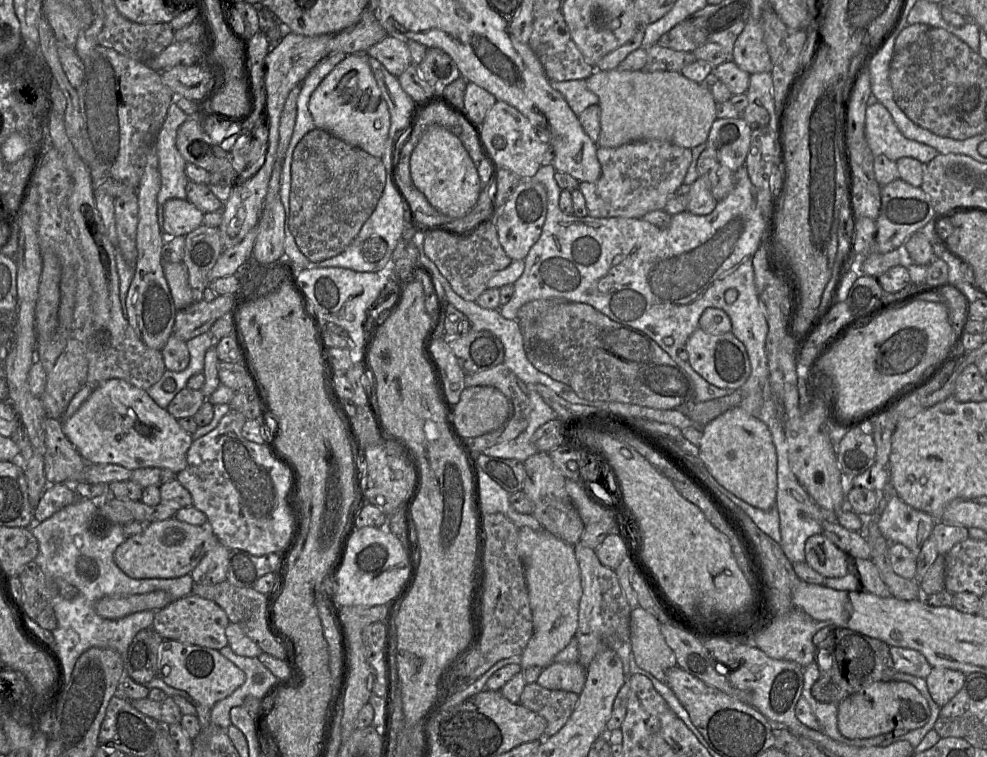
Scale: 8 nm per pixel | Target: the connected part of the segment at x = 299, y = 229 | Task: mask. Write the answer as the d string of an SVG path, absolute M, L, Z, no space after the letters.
M324 130L308 132L293 152L289 195L289 228L303 255L311 262L321 262L341 254L372 215L386 180L382 159Z

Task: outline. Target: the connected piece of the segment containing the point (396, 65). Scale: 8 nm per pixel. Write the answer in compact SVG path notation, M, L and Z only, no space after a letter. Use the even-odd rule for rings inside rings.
M387 35L365 53L377 59L392 75L400 76L412 64L410 50L405 40Z

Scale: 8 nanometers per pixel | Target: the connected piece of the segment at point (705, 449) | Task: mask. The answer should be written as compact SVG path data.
M740 406L730 408L705 424L698 444L699 458L724 488L749 505L769 510L777 494L777 459L771 433L759 419Z

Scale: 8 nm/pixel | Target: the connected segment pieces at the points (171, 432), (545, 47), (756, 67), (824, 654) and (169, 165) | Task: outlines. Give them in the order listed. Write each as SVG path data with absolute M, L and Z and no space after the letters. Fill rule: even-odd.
M110 379L92 390L89 397L83 402L79 409L68 418L61 419L62 431L74 447L78 450L80 455L88 464L116 464L123 466L131 471L139 468L166 468L171 470L174 474L178 474L187 467L187 452L194 441L190 434L183 430L176 418L174 418L167 409L158 406L154 400L149 396L148 392L137 388L122 379Z
M561 12L534 19L529 47L541 62L546 76L550 81L585 80L594 72L570 36L569 29Z
M749 17L746 20L743 31L734 43L733 61L749 74L771 72L771 59L760 19Z
M835 627L833 633L817 645L814 662L818 665L819 678L812 687L813 697L819 702L836 705L874 682L892 681L893 675L897 673L889 645L841 627Z
M172 102L164 124L159 131L156 140L155 140L155 150L158 155L159 161L159 172L161 176L161 186L157 195L157 219L161 232L167 237L164 233L164 217L163 217L163 207L164 204L170 199L181 199L185 200L186 196L186 185L188 183L188 178L185 173L186 168L186 160L182 157L176 147L176 137L178 129L181 125L189 118L187 114L185 114L176 104L176 102Z

